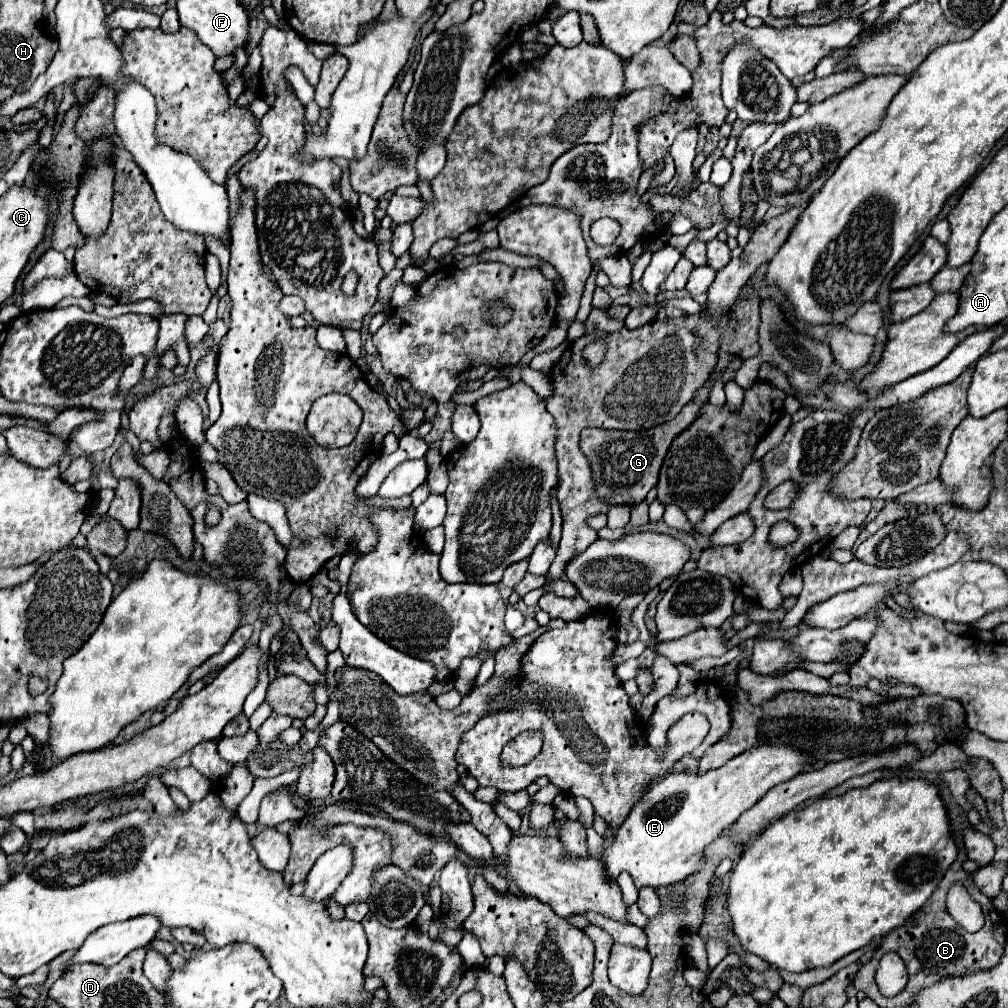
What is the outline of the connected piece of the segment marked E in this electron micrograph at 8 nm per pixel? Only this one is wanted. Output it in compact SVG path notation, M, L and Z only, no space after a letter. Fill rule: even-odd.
M755 746L721 768L701 774L677 772L653 784L635 804L625 824L617 828L613 842L603 848L601 860L605 876L615 882L621 872L629 872L637 888L671 886L693 874L703 860L703 848L713 842L721 830L761 800L773 786L797 776L807 758L797 756L791 746Z

